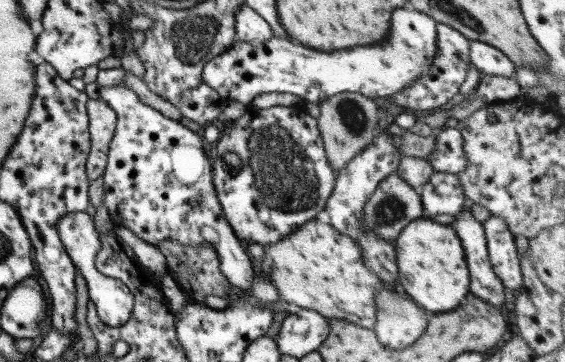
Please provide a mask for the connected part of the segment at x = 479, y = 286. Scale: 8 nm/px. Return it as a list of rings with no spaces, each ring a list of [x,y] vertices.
[[[468,209],[453,216],[450,227],[462,245],[469,276],[469,292],[476,298],[500,308],[504,301],[504,287],[492,272],[482,223],[477,222]]]

